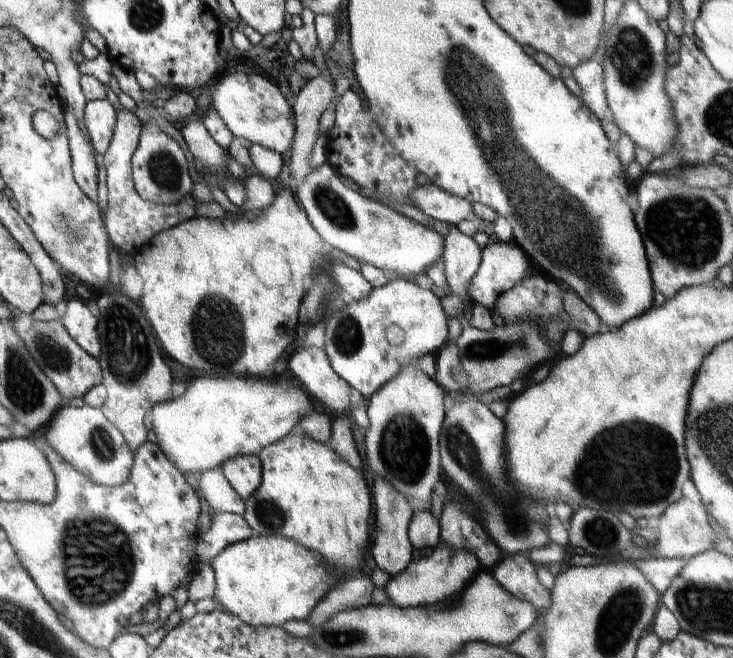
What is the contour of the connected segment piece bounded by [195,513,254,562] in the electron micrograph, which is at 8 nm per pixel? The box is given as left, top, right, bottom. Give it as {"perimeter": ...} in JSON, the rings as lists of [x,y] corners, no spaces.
{"perimeter":[[[218,513],[212,516],[208,532],[200,534],[195,550],[196,561],[216,558],[231,544],[252,538],[254,532],[243,515]]]}

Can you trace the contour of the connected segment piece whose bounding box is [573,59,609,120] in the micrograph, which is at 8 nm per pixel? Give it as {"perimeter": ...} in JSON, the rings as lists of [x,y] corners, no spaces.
{"perimeter":[[[594,61],[583,62],[573,68],[573,79],[582,91],[581,98],[588,108],[600,119],[605,118],[609,106],[603,83],[603,66]]]}

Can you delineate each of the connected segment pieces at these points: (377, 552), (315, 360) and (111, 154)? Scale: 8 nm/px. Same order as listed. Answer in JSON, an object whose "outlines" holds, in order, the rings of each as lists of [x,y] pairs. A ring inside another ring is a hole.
{"outlines":[[[[374,476],[372,492],[374,492],[373,506],[376,506],[373,514],[373,526],[376,531],[373,532],[372,558],[374,558],[376,566],[382,572],[395,577],[404,572],[415,558],[415,550],[411,547],[411,542],[407,537],[407,528],[409,527],[413,512],[410,509],[410,505],[408,505],[406,497],[381,476]]],[[[304,345],[287,360],[288,367],[315,400],[332,412],[349,410],[352,387],[331,367],[324,349]]],[[[122,109],[117,112],[115,129],[107,148],[103,154],[103,168],[105,170],[105,182],[107,186],[108,206],[104,214],[104,224],[108,230],[115,249],[121,254],[132,256],[151,238],[160,231],[172,228],[182,221],[193,219],[197,216],[195,200],[192,195],[186,195],[176,204],[157,205],[144,200],[134,188],[131,173],[131,158],[139,143],[139,136],[144,120],[132,110]]]]}

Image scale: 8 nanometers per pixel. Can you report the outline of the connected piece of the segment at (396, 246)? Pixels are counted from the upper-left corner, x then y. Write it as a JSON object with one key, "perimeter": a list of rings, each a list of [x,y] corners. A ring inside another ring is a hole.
{"perimeter":[[[328,162],[315,168],[296,189],[294,195],[297,202],[322,240],[360,263],[378,267],[390,275],[415,280],[443,256],[445,239],[432,229],[394,210],[392,206],[352,190],[341,182]]]}

